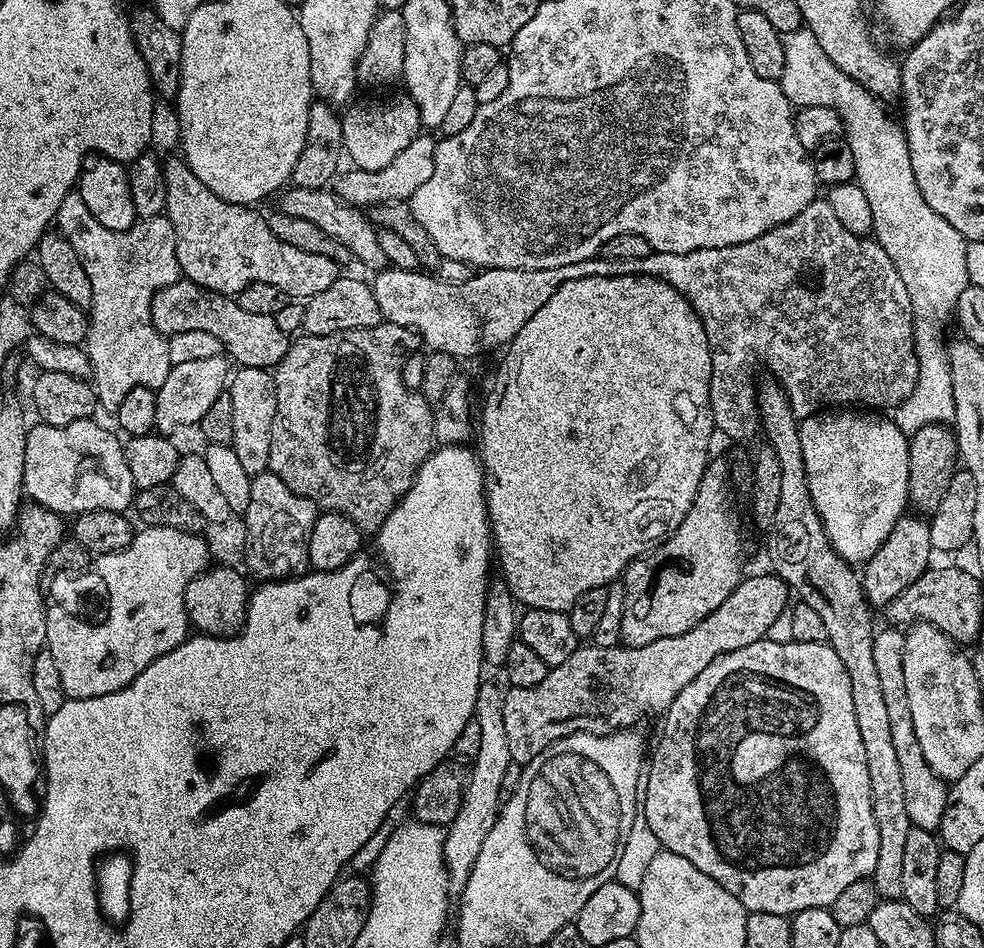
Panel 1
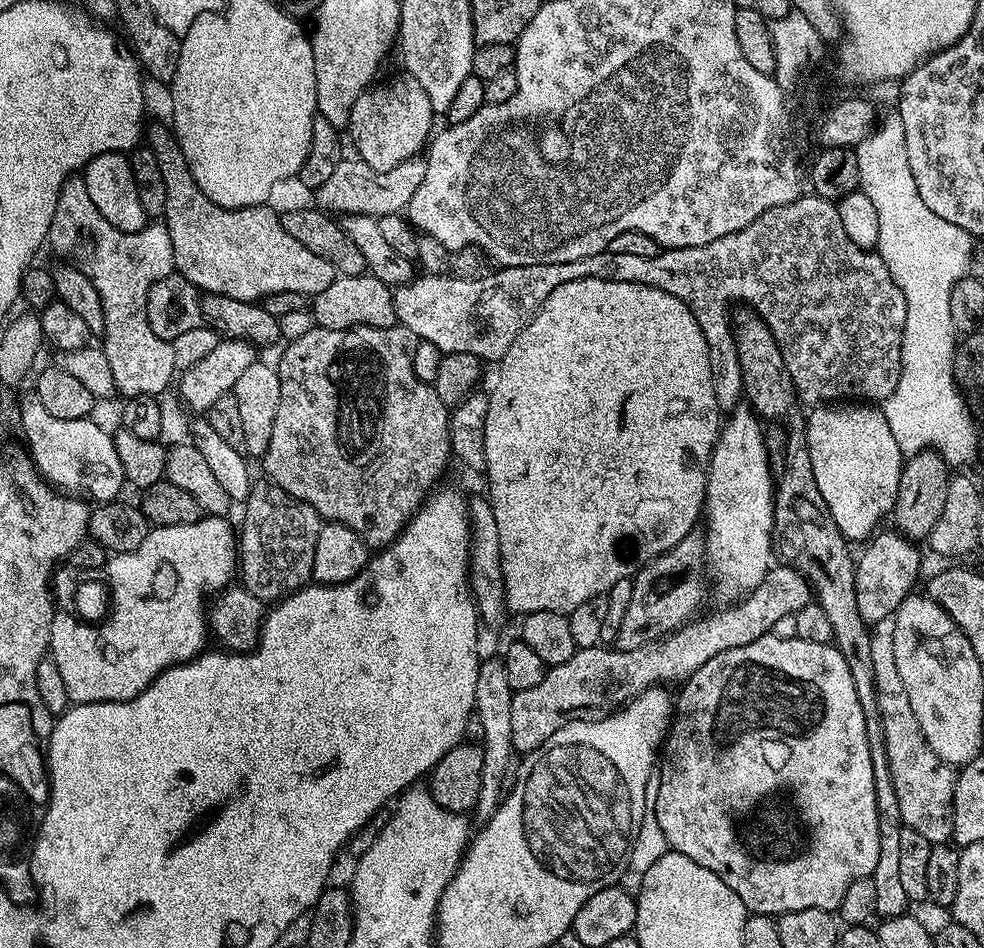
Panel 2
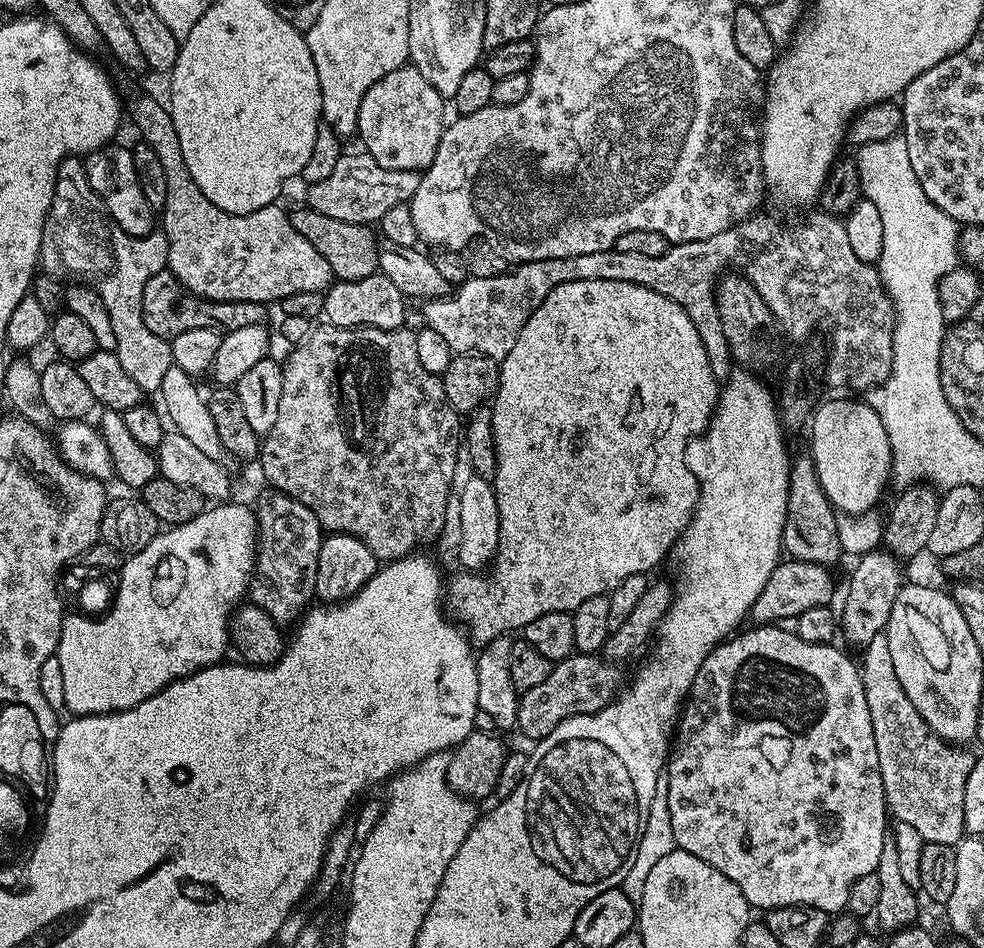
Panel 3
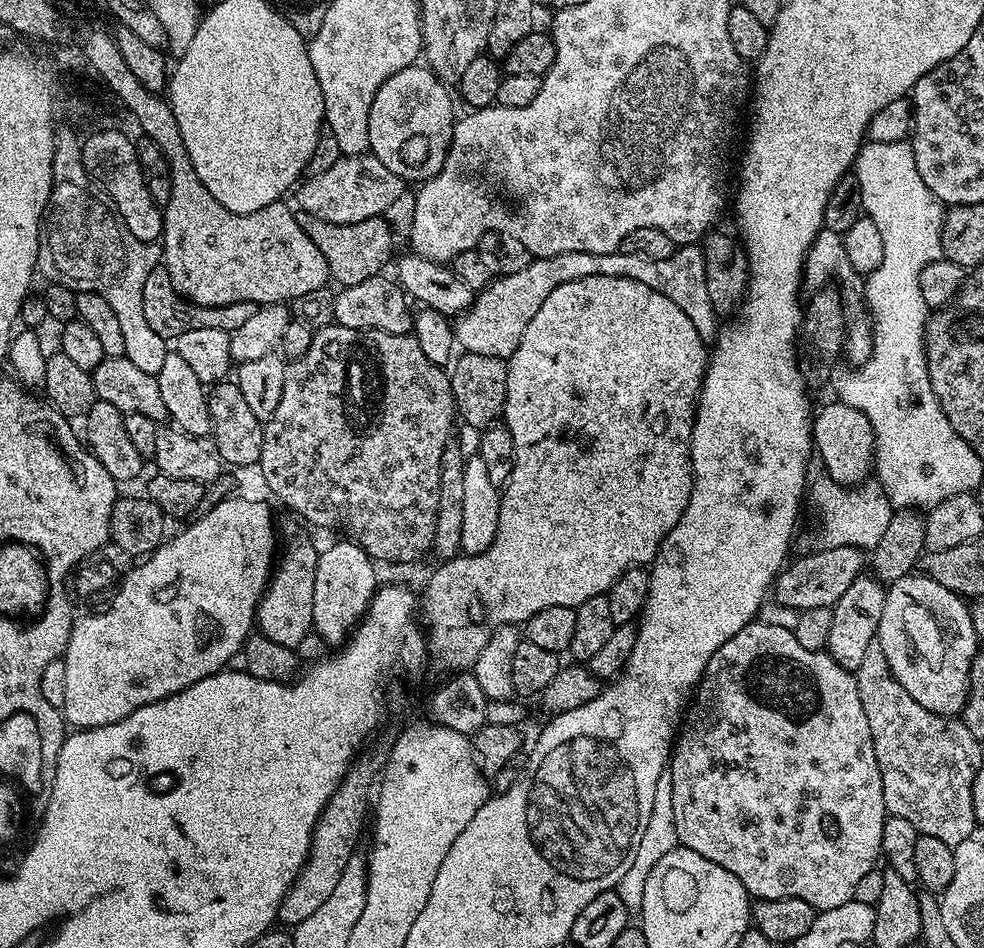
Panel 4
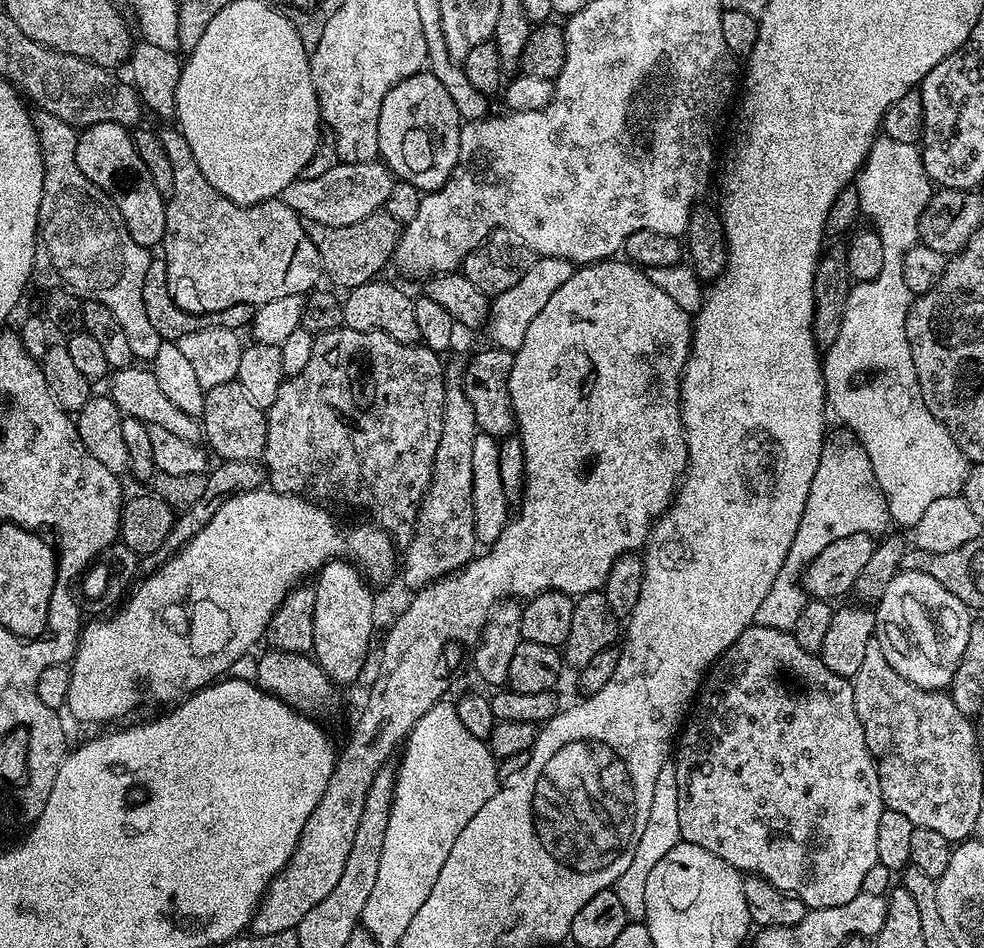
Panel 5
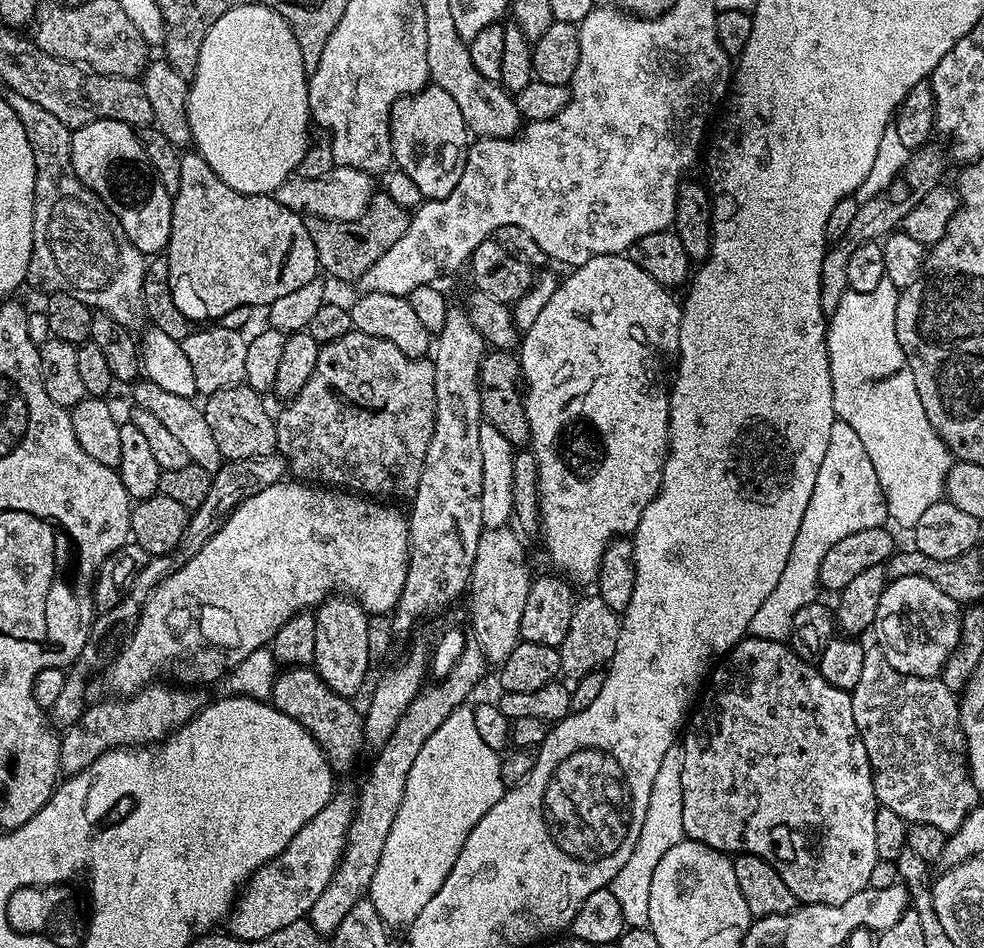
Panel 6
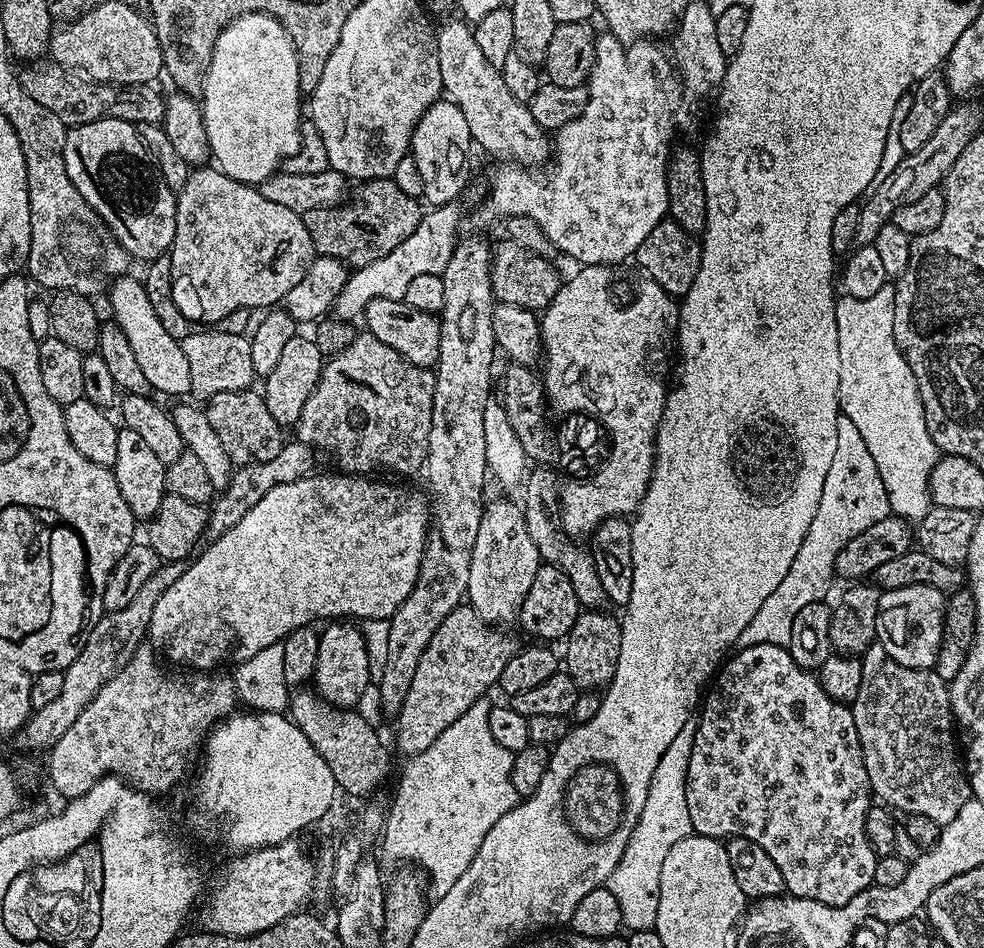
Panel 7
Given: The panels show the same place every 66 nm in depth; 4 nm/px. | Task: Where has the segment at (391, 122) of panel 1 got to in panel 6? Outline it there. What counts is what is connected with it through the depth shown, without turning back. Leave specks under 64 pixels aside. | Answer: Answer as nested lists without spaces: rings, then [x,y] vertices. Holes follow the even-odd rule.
[[[429,83],[420,92],[413,92],[410,96],[401,96],[400,101],[392,107],[392,155],[394,164],[399,171],[410,174],[410,178],[422,190],[425,200],[441,200],[458,186],[462,178],[464,160],[468,156],[470,133],[466,122],[462,118],[462,110],[454,103],[454,98],[446,94],[446,90],[437,84]]]

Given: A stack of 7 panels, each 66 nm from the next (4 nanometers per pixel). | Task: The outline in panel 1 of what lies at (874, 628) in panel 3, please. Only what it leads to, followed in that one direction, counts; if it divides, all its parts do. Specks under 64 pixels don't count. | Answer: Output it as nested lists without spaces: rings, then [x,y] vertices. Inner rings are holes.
[[[920,514],[900,516],[898,522],[894,522],[894,530],[886,534],[882,546],[878,546],[876,553],[862,565],[862,587],[869,605],[880,610],[898,598],[898,594],[902,594],[910,582],[918,582],[918,578],[922,578],[922,574],[933,563],[932,556],[934,557],[934,549],[930,542],[928,520]]]

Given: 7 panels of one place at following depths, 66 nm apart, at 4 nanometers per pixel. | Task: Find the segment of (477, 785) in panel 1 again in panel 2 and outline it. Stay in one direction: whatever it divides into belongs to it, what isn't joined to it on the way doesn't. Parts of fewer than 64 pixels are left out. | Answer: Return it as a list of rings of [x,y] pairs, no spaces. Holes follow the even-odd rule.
[[[481,659],[478,670],[478,682],[474,682],[474,709],[475,723],[480,723],[480,736],[484,757],[482,758],[481,789],[478,791],[477,804],[474,809],[474,816],[480,822],[489,820],[496,812],[502,795],[500,794],[501,781],[506,773],[506,766],[514,758],[512,746],[512,735],[510,734],[510,702],[512,701],[512,687],[506,682],[506,670],[503,659],[488,660]]]

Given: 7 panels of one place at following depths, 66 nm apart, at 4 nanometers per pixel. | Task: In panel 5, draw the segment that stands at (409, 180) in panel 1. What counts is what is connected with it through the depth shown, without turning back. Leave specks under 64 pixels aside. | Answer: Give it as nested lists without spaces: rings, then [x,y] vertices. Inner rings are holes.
[[[381,161],[370,163],[336,163],[330,170],[326,170],[321,177],[299,179],[286,186],[282,194],[284,204],[290,206],[297,215],[304,220],[322,222],[328,226],[348,226],[354,222],[369,217],[379,211],[389,200],[390,190],[393,189],[395,179]]]

